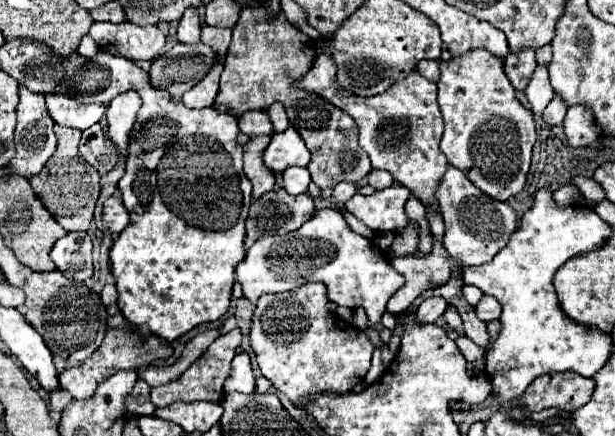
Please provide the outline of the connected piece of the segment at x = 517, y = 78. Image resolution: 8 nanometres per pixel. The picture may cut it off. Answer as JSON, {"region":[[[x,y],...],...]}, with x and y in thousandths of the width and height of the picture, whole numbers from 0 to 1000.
{"region":[[[852,112],[849,122],[829,122],[820,135],[820,163],[836,204],[852,209],[855,190],[862,186],[865,167],[872,158],[872,135],[868,135],[868,112]]]}

